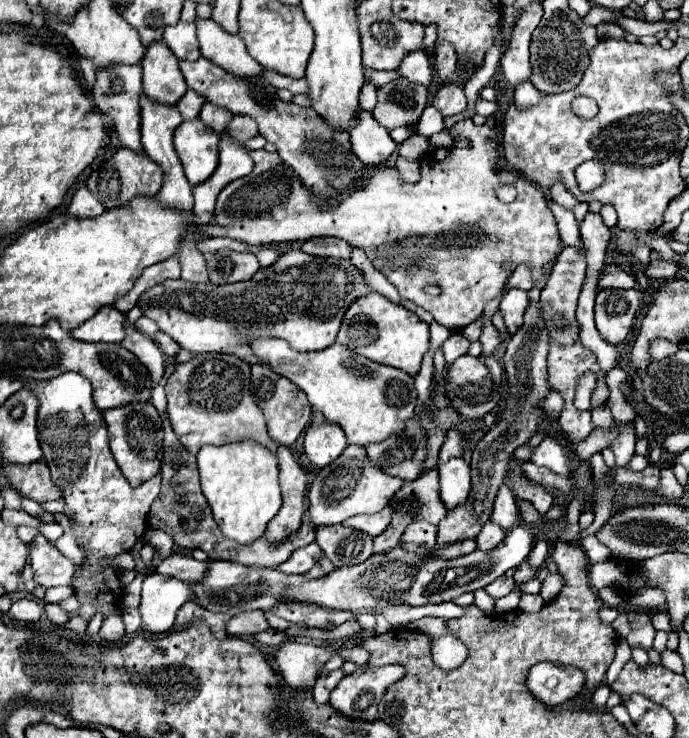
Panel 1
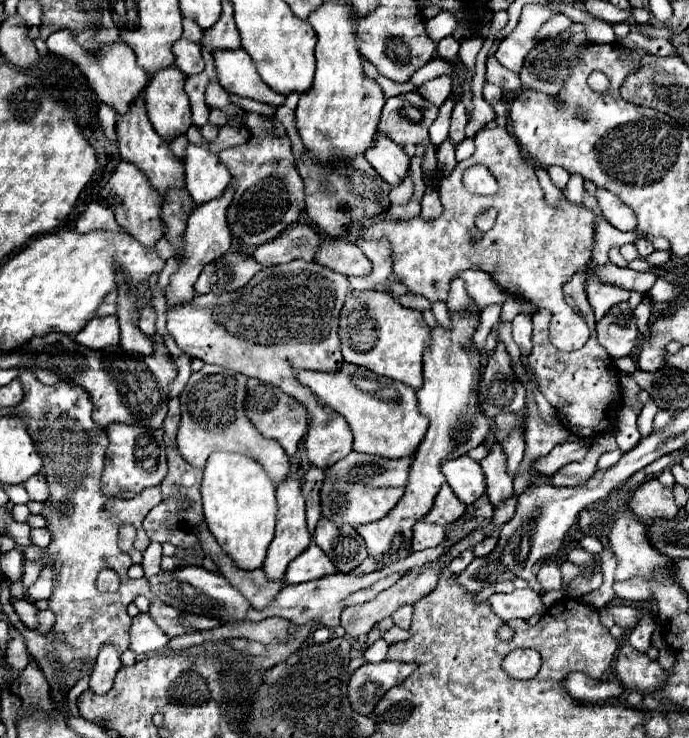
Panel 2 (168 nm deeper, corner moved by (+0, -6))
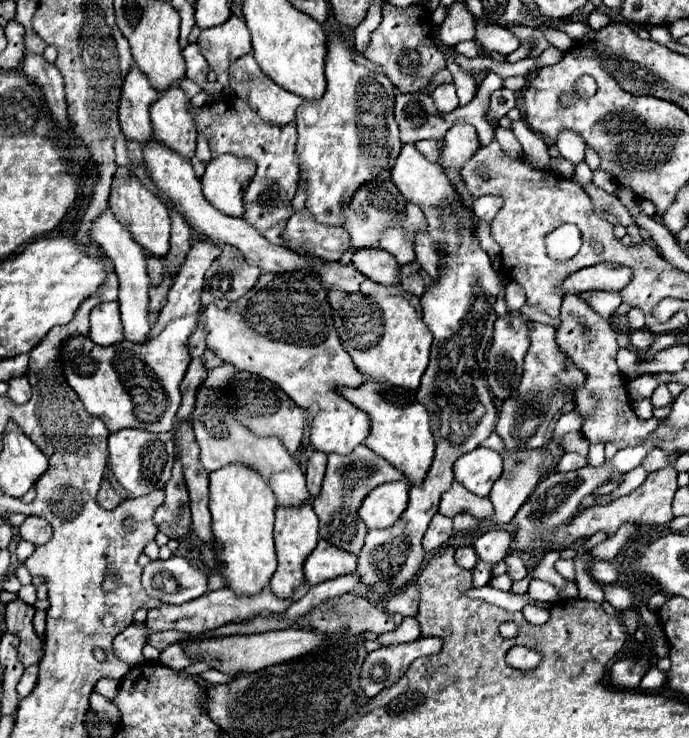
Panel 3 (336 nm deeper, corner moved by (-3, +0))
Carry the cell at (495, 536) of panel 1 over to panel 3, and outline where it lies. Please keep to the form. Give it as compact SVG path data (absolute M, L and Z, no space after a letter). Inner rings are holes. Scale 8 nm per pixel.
M505 528L487 530L473 542L473 548L475 548L479 560L497 564L507 556L507 552L511 548L511 534Z

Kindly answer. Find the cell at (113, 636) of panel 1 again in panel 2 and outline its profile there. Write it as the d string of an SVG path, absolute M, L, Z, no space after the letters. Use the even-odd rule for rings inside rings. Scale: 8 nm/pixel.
M104 644L96 658L96 668L90 676L90 690L96 694L106 694L112 688L114 676L120 666L122 666L122 662L120 662L120 654L118 654L116 646Z

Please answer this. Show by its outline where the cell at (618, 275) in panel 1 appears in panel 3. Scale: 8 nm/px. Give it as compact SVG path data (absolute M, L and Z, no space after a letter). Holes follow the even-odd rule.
M583 292L581 298L603 318L611 318L621 304L619 292Z

